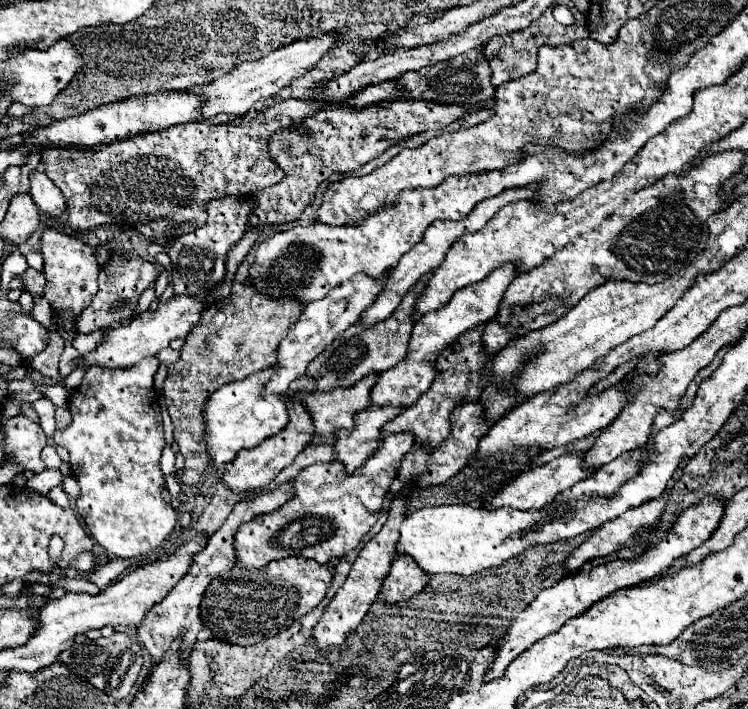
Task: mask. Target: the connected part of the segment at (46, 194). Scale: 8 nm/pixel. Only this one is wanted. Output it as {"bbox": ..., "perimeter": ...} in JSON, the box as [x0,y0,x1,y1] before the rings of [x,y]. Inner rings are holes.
{"bbox":[30,173,66,217],"perimeter":[[[32,173],[30,183],[32,183],[30,197],[40,209],[40,213],[46,213],[50,217],[58,217],[64,213],[66,201],[62,191],[44,173]]]}

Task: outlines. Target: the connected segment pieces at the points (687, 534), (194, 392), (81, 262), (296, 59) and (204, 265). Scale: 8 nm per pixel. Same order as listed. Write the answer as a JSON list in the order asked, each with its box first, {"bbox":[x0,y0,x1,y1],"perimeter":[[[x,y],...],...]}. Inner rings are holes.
[{"bbox":[484,495,726,681],"perimeter":[[[706,495],[700,503],[684,509],[674,525],[668,529],[668,533],[664,535],[664,539],[660,543],[654,543],[652,547],[646,549],[646,553],[632,557],[632,559],[614,559],[610,563],[592,567],[590,571],[578,571],[572,575],[566,575],[562,581],[558,581],[554,587],[544,589],[538,593],[538,597],[520,613],[520,617],[516,617],[512,621],[512,627],[508,629],[508,633],[500,639],[500,647],[496,649],[496,661],[490,667],[488,675],[484,677],[484,681],[496,679],[500,675],[504,675],[506,667],[520,657],[528,647],[532,647],[532,643],[544,639],[546,635],[558,633],[558,629],[568,621],[574,619],[576,615],[582,615],[584,611],[588,611],[588,607],[592,607],[592,603],[608,597],[610,593],[624,589],[624,587],[634,587],[638,583],[644,583],[652,577],[658,577],[660,573],[664,573],[672,561],[676,561],[678,557],[688,555],[690,551],[694,551],[696,547],[700,547],[718,527],[722,513],[724,513],[726,501],[720,497],[712,497]]]},{"bbox":[162,281,306,485],"perimeter":[[[234,281],[232,297],[212,303],[202,311],[200,325],[186,335],[180,361],[168,367],[168,377],[162,387],[174,423],[174,441],[184,455],[184,469],[178,479],[180,485],[196,485],[208,469],[208,453],[204,451],[204,403],[210,399],[212,391],[272,367],[276,363],[278,343],[304,305],[306,303],[292,303],[292,299],[268,299],[268,295],[258,295],[250,283]]]},{"bbox":[40,227,100,379],"perimeter":[[[46,227],[40,237],[40,243],[42,243],[42,257],[44,257],[42,271],[46,275],[46,287],[44,287],[42,297],[52,305],[58,333],[64,339],[64,351],[60,355],[60,375],[62,375],[62,379],[66,379],[74,371],[72,359],[80,359],[80,353],[72,347],[72,339],[76,335],[76,327],[72,327],[72,319],[76,319],[76,315],[80,315],[82,309],[86,309],[92,303],[92,299],[98,291],[96,279],[98,279],[100,267],[96,263],[92,245],[88,245],[76,237],[70,237],[56,227]]]},{"bbox":[192,35,338,117],"perimeter":[[[322,35],[322,37],[310,37],[310,39],[300,39],[290,45],[284,45],[272,53],[268,53],[264,59],[254,61],[254,63],[242,63],[238,65],[232,73],[222,75],[214,83],[192,87],[192,91],[206,95],[206,103],[202,107],[204,117],[214,117],[218,113],[234,113],[234,115],[244,115],[256,101],[264,97],[278,95],[282,87],[290,85],[294,79],[306,75],[310,69],[316,67],[316,63],[334,47],[338,45],[338,39],[334,35]]]},{"bbox":[168,197,252,295],"perimeter":[[[220,197],[208,203],[208,221],[204,227],[176,237],[168,249],[172,259],[172,275],[174,275],[174,293],[190,293],[190,295],[206,295],[210,287],[224,281],[226,275],[226,253],[236,241],[242,239],[248,227],[248,215],[252,213],[252,201],[242,197]]]}]

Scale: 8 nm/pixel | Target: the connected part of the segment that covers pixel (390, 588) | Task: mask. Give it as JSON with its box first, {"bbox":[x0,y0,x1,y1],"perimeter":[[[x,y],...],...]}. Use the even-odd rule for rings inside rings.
{"bbox":[380,555,430,603],"perimeter":[[[398,555],[396,563],[392,563],[390,575],[382,585],[380,595],[388,603],[406,601],[416,593],[420,593],[428,581],[430,581],[430,575],[424,575],[424,571],[416,567],[414,559],[408,559],[408,555]]]}

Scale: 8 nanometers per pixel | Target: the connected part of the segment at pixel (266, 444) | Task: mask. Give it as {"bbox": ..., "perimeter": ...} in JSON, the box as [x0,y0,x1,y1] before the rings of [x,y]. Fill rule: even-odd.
{"bbox":[222,377,316,493],"perimeter":[[[300,377],[296,379],[290,389],[288,389],[288,397],[290,401],[286,403],[288,407],[288,415],[290,415],[290,421],[288,425],[274,437],[268,437],[266,441],[262,441],[260,445],[252,447],[252,449],[246,449],[246,451],[240,451],[236,455],[234,461],[230,461],[226,465],[226,471],[222,475],[224,483],[228,485],[228,489],[232,489],[234,493],[242,493],[242,491],[254,491],[254,489],[264,489],[268,487],[270,481],[274,481],[274,477],[284,469],[288,467],[294,457],[304,451],[304,447],[308,447],[312,443],[312,435],[314,435],[314,427],[312,427],[312,419],[308,415],[308,411],[304,411],[304,403],[300,403],[300,395],[302,393],[314,393],[316,387],[312,383],[312,379],[308,377]]]}

